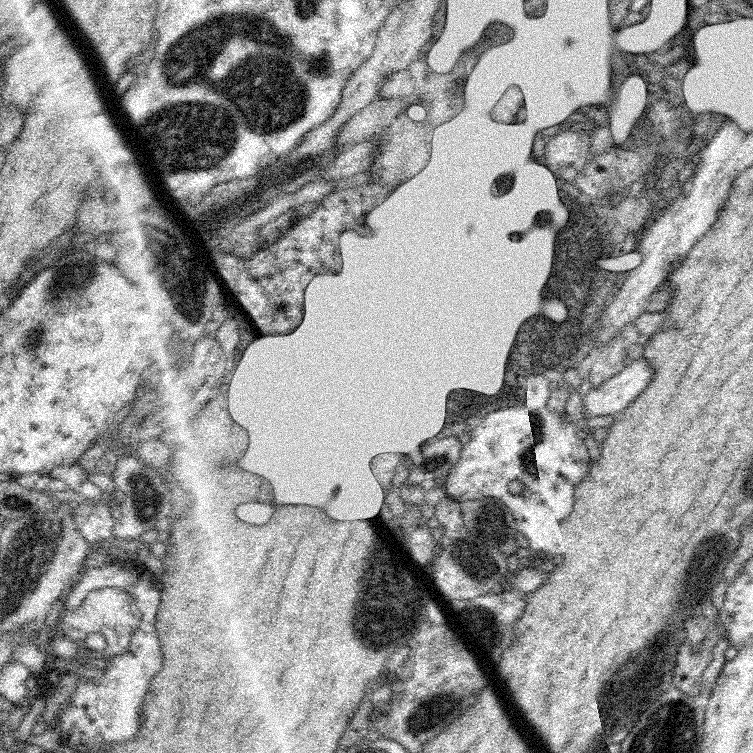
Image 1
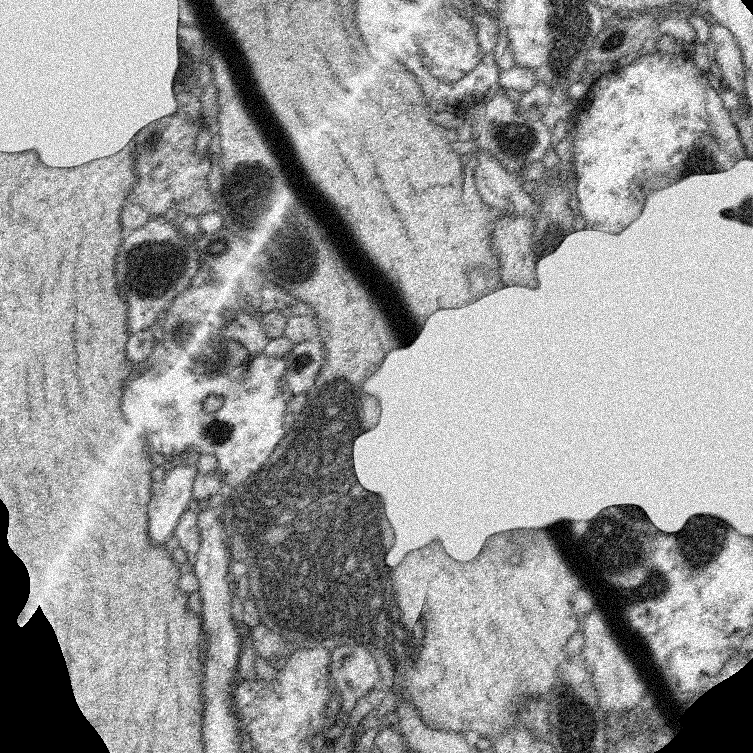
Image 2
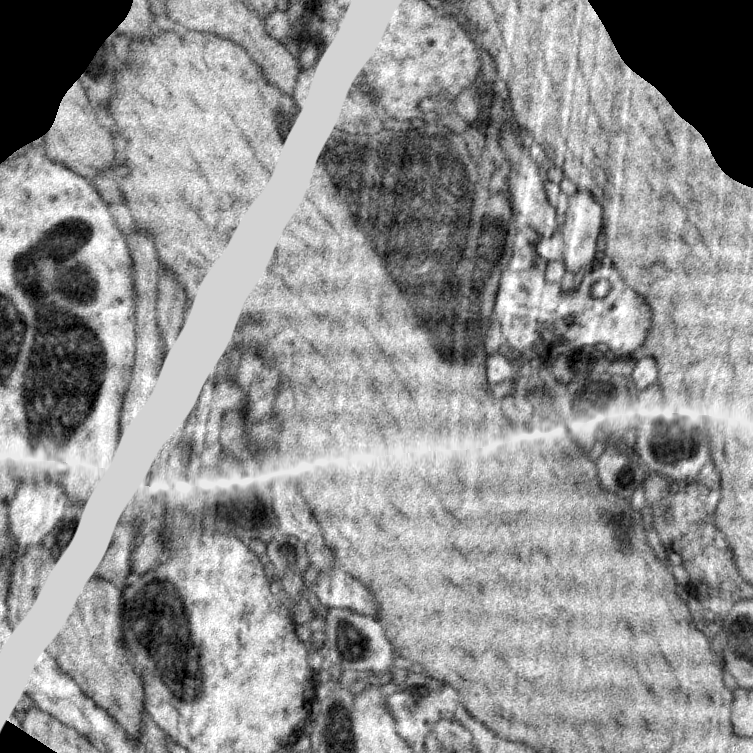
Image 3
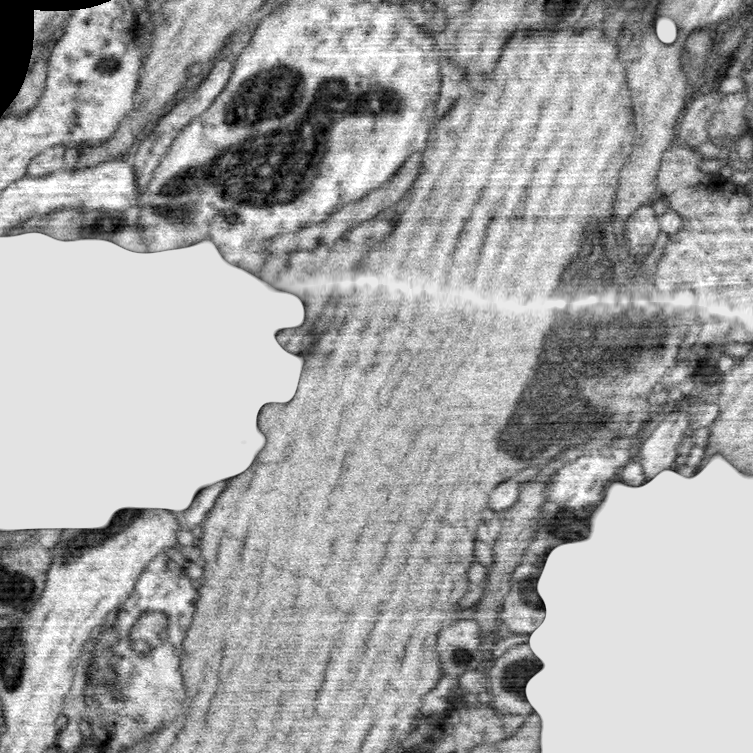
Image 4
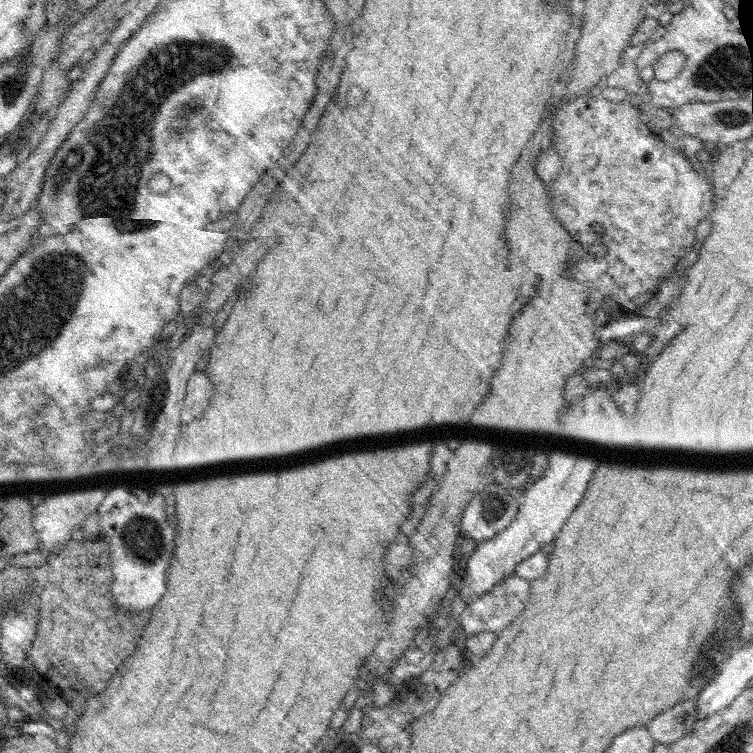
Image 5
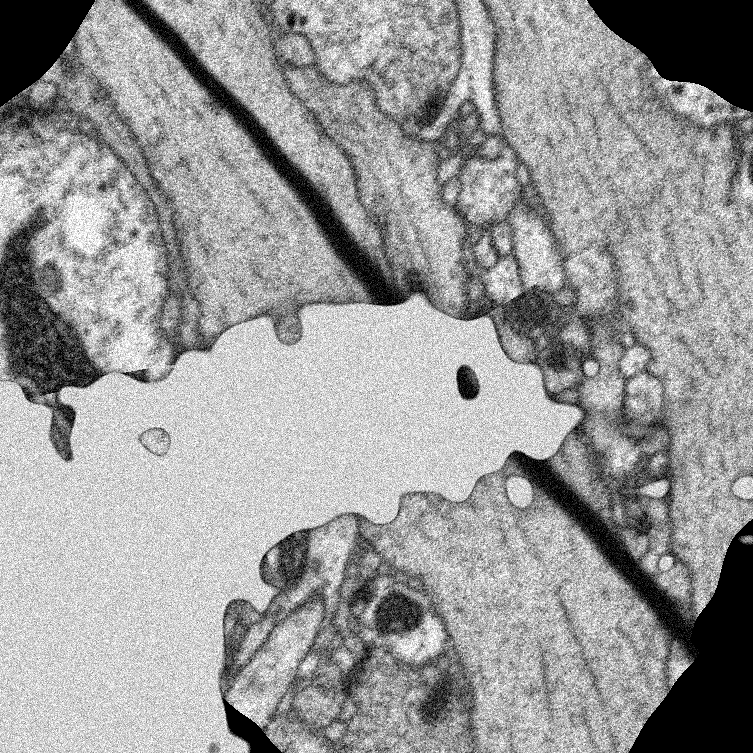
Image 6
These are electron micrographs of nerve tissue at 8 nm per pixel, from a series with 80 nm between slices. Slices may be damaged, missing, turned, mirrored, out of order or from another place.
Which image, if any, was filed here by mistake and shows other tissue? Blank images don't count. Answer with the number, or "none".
none

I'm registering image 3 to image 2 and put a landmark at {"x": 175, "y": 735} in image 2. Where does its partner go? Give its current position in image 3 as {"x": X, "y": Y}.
{"x": 508, "y": 1}

